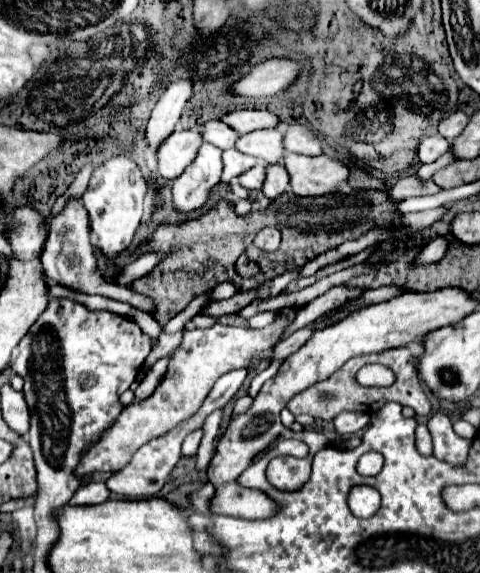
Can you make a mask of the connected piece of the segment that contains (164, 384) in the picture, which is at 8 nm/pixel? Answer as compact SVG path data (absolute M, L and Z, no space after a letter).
M292 307L282 309L284 317L264 329L242 329L242 327L228 327L228 325L218 323L210 329L184 331L182 343L172 353L168 361L168 369L160 385L154 389L154 393L140 403L132 403L124 407L124 411L120 413L112 429L106 433L106 437L102 437L102 441L86 453L86 457L82 459L76 471L78 473L90 473L90 471L116 473L122 467L126 467L132 455L138 451L138 447L164 435L166 431L176 427L180 421L192 417L220 375L232 369L240 369L240 367L254 367L260 359L268 359L272 355L272 345L280 337L282 329L294 321L296 311L298 309L292 309Z

